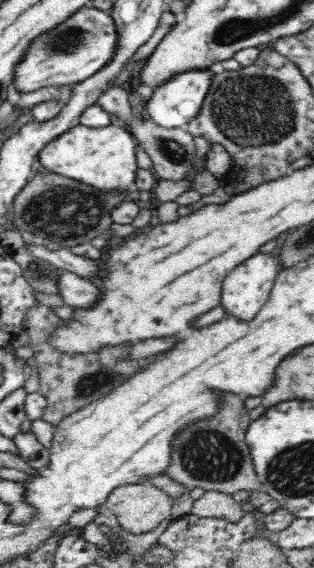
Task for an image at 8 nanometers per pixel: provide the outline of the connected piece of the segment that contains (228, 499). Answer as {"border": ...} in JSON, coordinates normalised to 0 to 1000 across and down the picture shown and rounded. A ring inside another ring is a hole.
{"border":[[[643,864],[621,871],[611,903],[634,910],[694,910],[729,921],[755,921],[774,910],[780,896],[748,884],[739,870],[701,864]]]}

